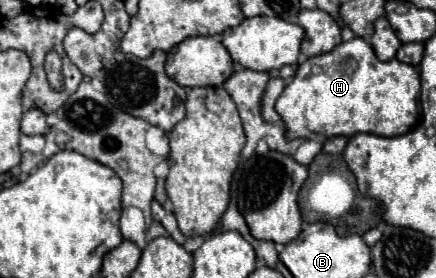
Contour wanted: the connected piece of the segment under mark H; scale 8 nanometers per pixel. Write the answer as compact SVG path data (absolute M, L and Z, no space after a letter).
M364 38L338 44L334 50L312 56L298 66L294 80L276 102L276 112L286 122L286 136L326 140L332 136L354 136L358 132L378 136L400 136L420 120L420 74L412 64L396 58L382 62Z

